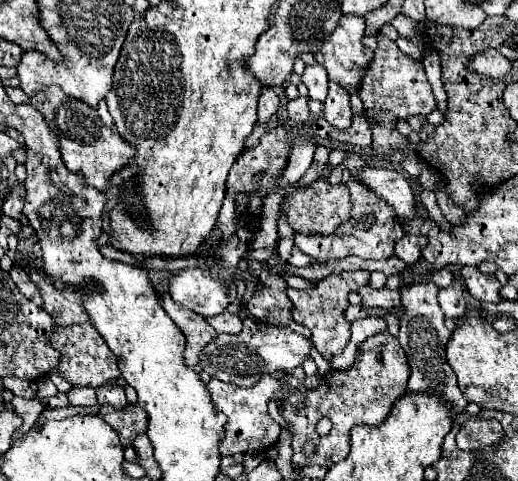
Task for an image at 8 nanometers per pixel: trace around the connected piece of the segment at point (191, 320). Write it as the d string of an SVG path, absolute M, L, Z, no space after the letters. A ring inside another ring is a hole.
M163 291L163 309L181 327L181 331L187 339L185 353L183 353L185 365L195 367L199 363L199 353L203 351L203 347L217 337L215 329L201 315L189 311L189 309L177 307L177 303L173 303L173 299L169 297L167 291Z

